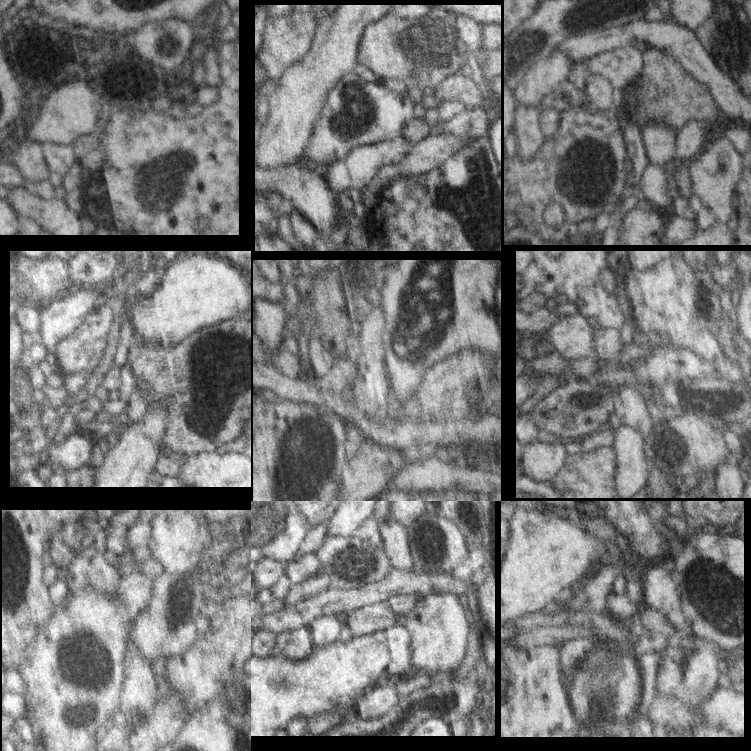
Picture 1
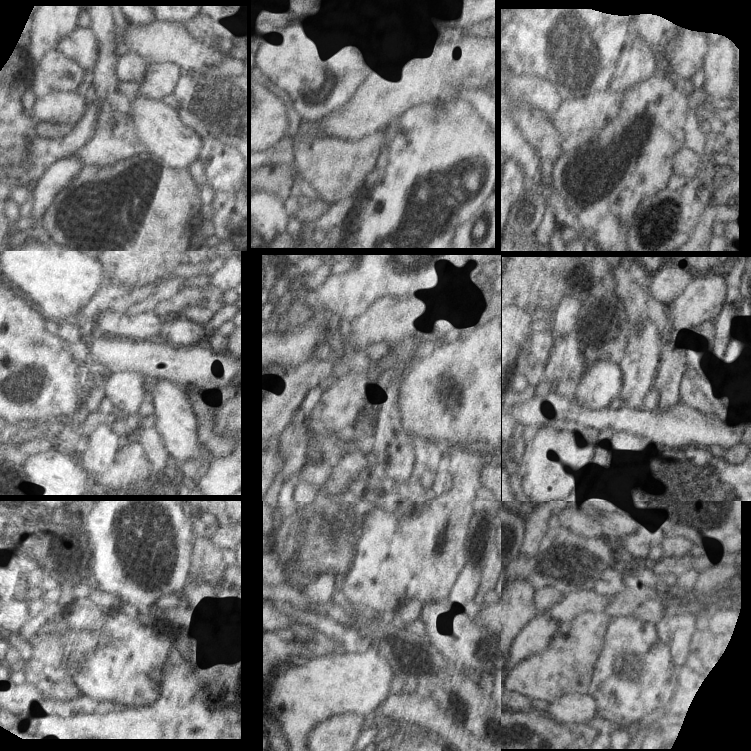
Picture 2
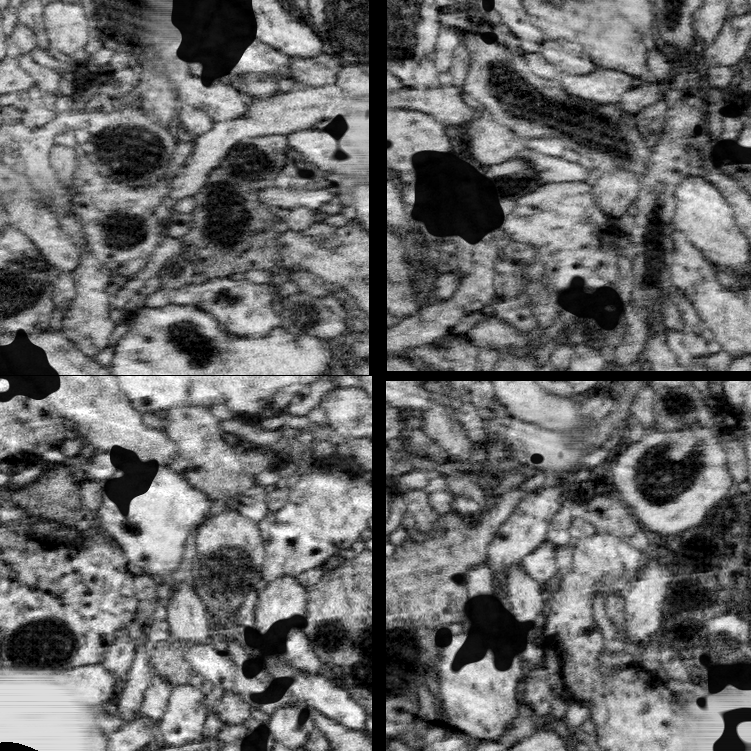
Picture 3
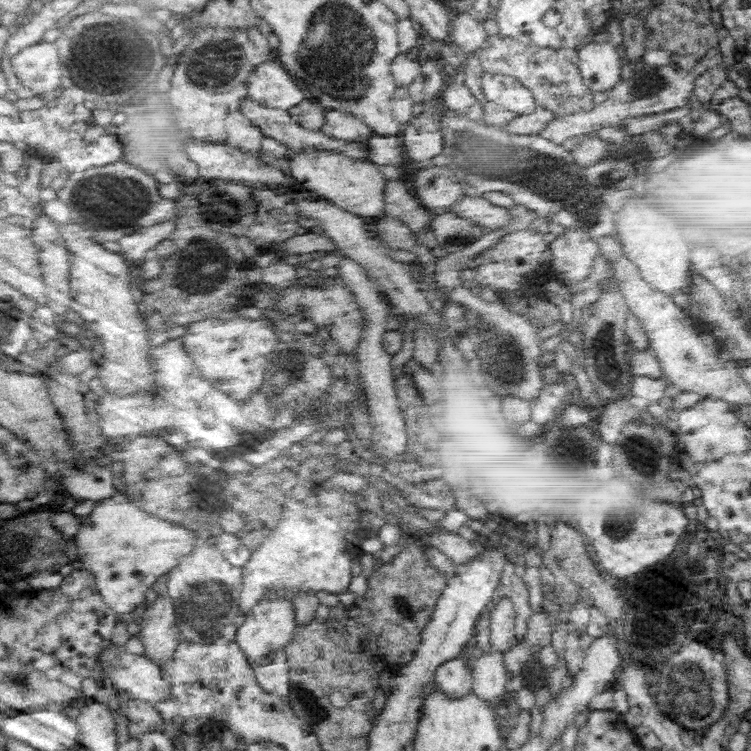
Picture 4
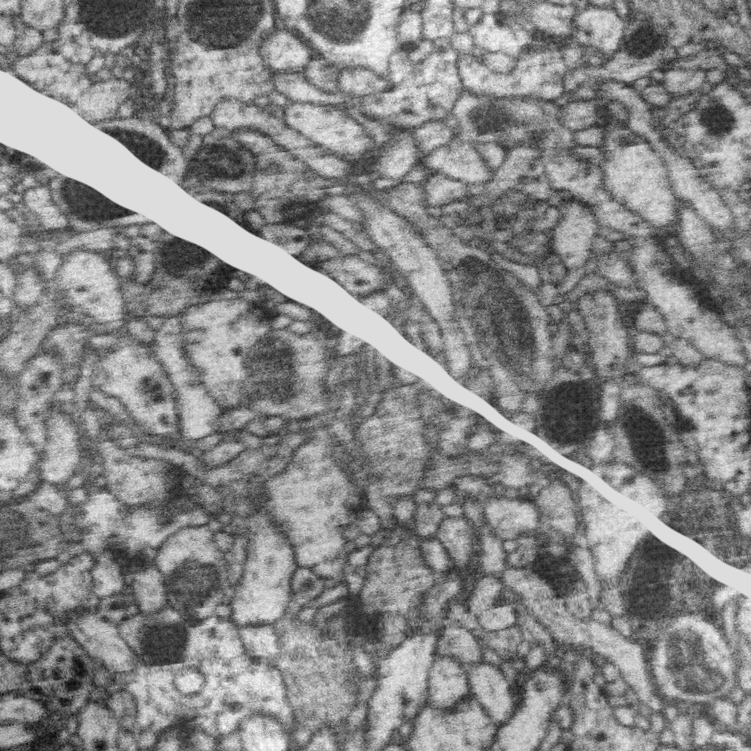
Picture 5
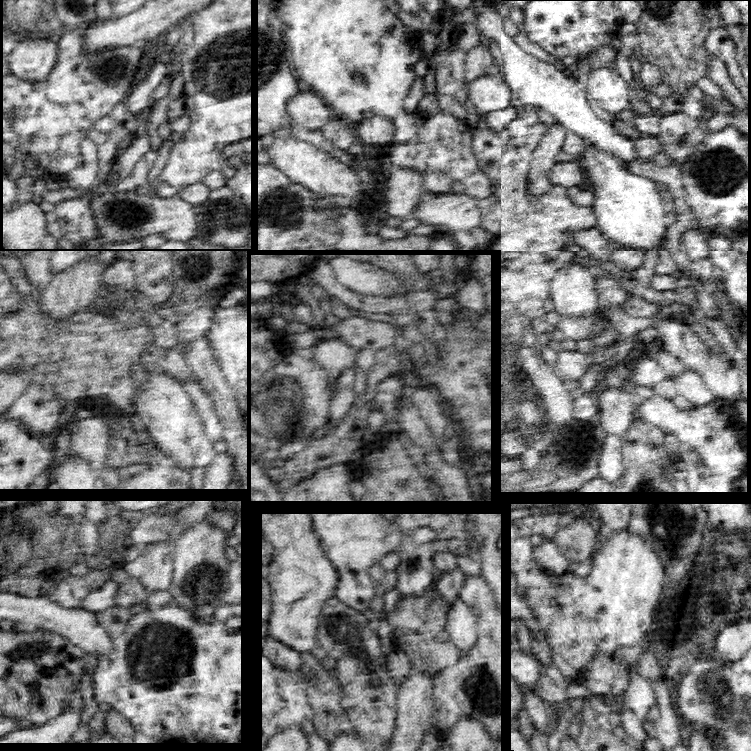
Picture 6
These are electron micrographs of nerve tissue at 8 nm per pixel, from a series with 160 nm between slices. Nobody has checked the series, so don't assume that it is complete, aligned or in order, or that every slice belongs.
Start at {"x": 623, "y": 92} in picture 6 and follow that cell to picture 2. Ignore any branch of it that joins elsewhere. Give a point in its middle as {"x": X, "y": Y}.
{"x": 578, "y": 709}

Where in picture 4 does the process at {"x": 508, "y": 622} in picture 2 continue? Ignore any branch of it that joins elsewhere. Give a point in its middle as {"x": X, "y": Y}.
{"x": 650, "y": 91}

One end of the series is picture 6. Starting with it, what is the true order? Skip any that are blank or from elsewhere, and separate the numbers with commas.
6, 5, 4, 3, 2, 1

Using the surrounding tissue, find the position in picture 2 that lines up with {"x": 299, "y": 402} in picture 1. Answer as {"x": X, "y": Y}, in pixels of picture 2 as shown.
{"x": 583, "y": 213}

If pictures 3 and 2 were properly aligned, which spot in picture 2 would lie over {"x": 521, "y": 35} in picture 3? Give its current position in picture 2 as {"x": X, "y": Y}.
{"x": 585, "y": 596}

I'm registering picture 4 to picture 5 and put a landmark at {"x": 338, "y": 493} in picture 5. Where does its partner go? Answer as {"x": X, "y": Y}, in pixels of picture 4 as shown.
{"x": 352, "y": 513}

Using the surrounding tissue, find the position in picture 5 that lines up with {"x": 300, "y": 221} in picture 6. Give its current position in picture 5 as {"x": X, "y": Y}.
{"x": 293, "y": 174}

